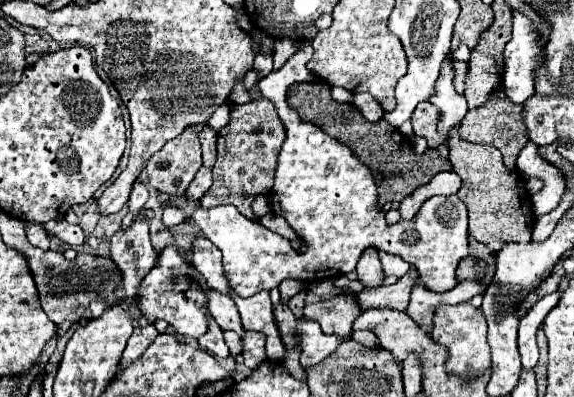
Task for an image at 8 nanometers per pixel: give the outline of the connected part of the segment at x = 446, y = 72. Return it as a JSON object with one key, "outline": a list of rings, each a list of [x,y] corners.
{"outline":[[[459,44],[453,52],[447,54],[441,66],[441,76],[435,82],[435,94],[429,98],[441,110],[441,130],[447,130],[447,132],[453,126],[457,126],[469,110],[465,98],[459,96],[453,86],[453,78],[455,78],[453,64],[457,60],[469,60],[469,48],[465,44]]]}

